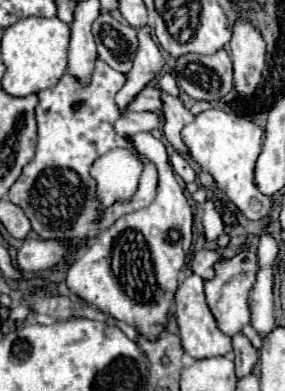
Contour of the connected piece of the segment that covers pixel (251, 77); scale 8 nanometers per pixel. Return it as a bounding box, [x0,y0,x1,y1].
[230,18,266,96]

